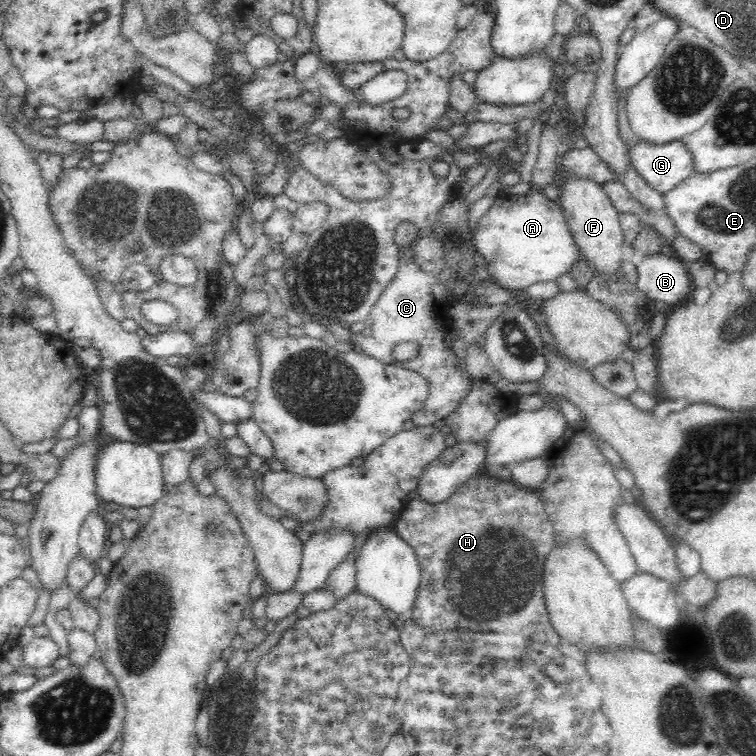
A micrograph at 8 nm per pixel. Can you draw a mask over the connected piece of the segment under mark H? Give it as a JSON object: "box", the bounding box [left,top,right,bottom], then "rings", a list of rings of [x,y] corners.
{"box":[393,474,562,647],"rings":[[[478,474],[442,504],[429,504],[413,495],[393,528],[416,553],[421,573],[412,618],[426,630],[516,633],[527,639],[562,647],[548,619],[544,596],[544,563],[555,546],[550,516],[537,491],[493,476]]]}

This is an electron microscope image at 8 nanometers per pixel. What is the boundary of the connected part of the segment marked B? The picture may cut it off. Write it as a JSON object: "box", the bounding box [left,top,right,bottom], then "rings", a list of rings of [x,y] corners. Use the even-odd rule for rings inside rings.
{"box":[636,250,690,312],"rings":[[[667,250],[643,258],[637,266],[636,286],[642,295],[668,312],[690,292],[688,271],[680,258],[673,258]]]}

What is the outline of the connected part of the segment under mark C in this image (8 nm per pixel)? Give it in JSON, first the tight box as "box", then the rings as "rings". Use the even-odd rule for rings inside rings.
{"box":[351,221,472,426],"rings":[[[406,221],[396,227],[395,234],[399,249],[398,270],[372,307],[364,322],[364,329],[352,335],[351,342],[360,352],[386,364],[400,365],[428,381],[428,398],[424,400],[424,406],[410,418],[415,426],[432,425],[436,420],[448,416],[460,404],[470,388],[472,378],[468,373],[456,371],[456,355],[444,345],[444,332],[446,328],[450,328],[448,324],[453,319],[449,308],[455,303],[455,298],[450,293],[451,285],[440,285],[435,274],[422,271],[418,263],[412,262],[413,251],[410,247],[423,235],[422,230]],[[402,342],[420,344],[418,356],[408,361],[396,361],[392,351]]]}

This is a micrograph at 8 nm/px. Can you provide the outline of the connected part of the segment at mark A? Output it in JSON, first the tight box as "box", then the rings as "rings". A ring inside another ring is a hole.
{"box":[472,189,582,293],"rings":[[[531,189],[522,196],[512,196],[512,198],[498,196],[496,202],[494,201],[486,213],[478,219],[472,234],[476,251],[486,261],[491,280],[512,293],[528,288],[534,282],[555,281],[558,276],[566,274],[582,258],[582,253],[576,247],[572,233],[568,230],[564,213],[560,212],[556,200],[548,199],[540,190]]]}

